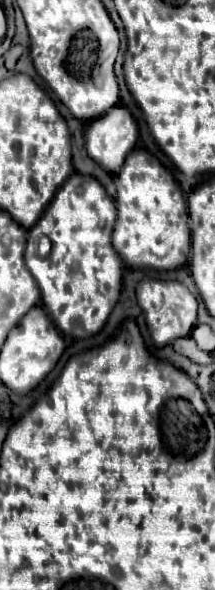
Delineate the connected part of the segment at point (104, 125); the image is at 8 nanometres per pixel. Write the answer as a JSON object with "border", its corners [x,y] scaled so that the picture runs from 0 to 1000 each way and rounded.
{"border":[[[526,180],[405,217],[405,258],[498,292],[553,292],[581,264],[628,249],[642,215],[581,180]]]}

